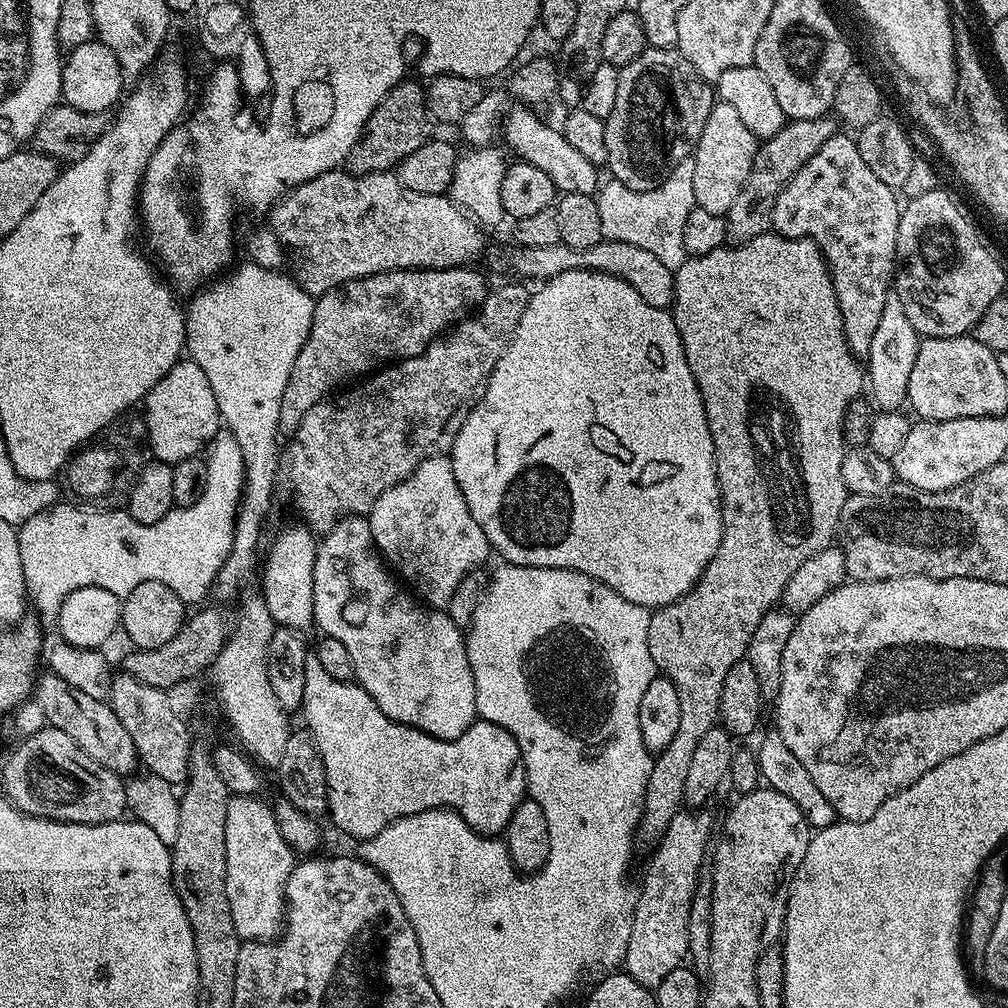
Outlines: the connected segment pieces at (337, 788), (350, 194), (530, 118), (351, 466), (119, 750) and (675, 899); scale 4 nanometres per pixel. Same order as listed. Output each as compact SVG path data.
M314 658L308 659L306 662L306 670L304 671L303 712L304 720L308 723L306 725L307 731L316 742L316 748L320 752L320 757L326 770L326 782L328 783L327 815L329 817L332 816L333 822L346 835L353 836L353 841L368 840L374 834L378 834L378 830L386 830L386 826L390 826L396 820L406 818L410 814L425 812L431 808L450 808L452 811L457 812L475 832L480 832L483 836L496 836L507 829L514 810L520 804L520 801L525 799L528 779L524 773L524 763L522 762L522 754L520 753L518 742L514 738L514 734L510 734L502 726L491 724L489 720L477 719L458 738L454 738L453 740L439 740L436 736L419 732L417 728L407 728L406 725L399 724L397 720L392 720L386 714L382 714L382 710L374 702L374 698L370 698L370 694L366 694L364 688L355 682L330 678L330 674L326 674L326 670L322 670L322 666Z
M347 170L324 172L318 178L310 178L310 182L302 182L291 192L284 193L272 205L271 216L270 227L274 235L281 244L291 251L293 248L300 255L294 271L296 283L313 294L323 294L348 280L361 280L379 272L464 266L472 262L480 251L485 251L484 236L480 233L483 231L463 208L457 208L447 195L418 194L404 188L392 172L365 176L353 176Z
M516 106L505 115L502 121L502 140L509 144L517 152L519 159L525 164L538 166L538 170L543 170L550 182L554 182L557 193L563 194L586 194L592 196L595 193L596 183L600 176L597 165L592 164L570 142L566 142L563 131L559 127L547 128L538 117L535 116L533 109L528 106Z
M520 282L508 283L512 284L502 285L497 292L496 289L489 291L488 295L484 297L483 304L479 305L471 315L461 320L460 323L455 325L451 330L437 336L428 349L422 354L418 354L409 360L401 360L393 363L391 366L381 367L379 371L369 375L363 382L352 386L357 386L357 388L349 387L347 390L341 391L329 399L319 400L313 408L304 412L304 416L300 419L298 430L291 433L289 440L292 441L290 441L289 444L287 441L286 447L282 452L282 480L283 483L284 480L288 483L288 488L292 491L292 504L300 511L300 516L304 519L301 521L303 521L307 527L311 528L313 533L323 534L329 532L329 530L345 516L364 516L371 512L374 502L382 493L386 490L390 490L390 486L402 482L426 458L439 456L445 450L451 449L454 438L462 426L462 422L466 422L466 418L472 412L472 407L484 397L484 391L490 382L494 366L498 366L498 358L502 358L502 354L508 348L509 342L512 341L512 335L515 334L516 328L520 324L522 314L528 305L529 289L524 289L527 287Z
M45 674L34 685L34 703L42 706L42 714L46 714L51 727L62 730L62 734L70 734L70 738L74 738L76 745L90 754L94 762L106 766L121 778L137 771L138 757L134 742L130 734L126 734L126 726L118 722L118 714L114 714L112 707L104 700L90 698L90 694L82 694L82 690L71 688L62 682L62 678Z
M708 810L677 812L670 826L666 826L664 835L659 837L657 844L660 845L648 864L644 885L641 883L638 888L630 942L626 946L622 968L649 990L654 990L670 970L681 967L688 960L690 906L709 855L708 839L712 836L712 816L704 811Z

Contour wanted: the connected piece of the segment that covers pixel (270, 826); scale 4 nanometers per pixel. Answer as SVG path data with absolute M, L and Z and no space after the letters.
M229 795L226 806L226 902L230 902L230 918L234 918L234 930L241 941L273 941L279 937L286 923L284 887L294 863L292 847L278 830L276 813L256 796Z

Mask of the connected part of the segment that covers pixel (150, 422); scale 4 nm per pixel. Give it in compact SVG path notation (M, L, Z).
M191 358L181 359L169 370L157 384L149 390L142 401L142 415L148 426L147 447L156 451L155 459L160 462L175 462L184 460L190 454L200 454L205 451L211 441L214 430L221 427L218 402L214 402L214 390L210 390L210 381L202 374L202 366L195 364Z

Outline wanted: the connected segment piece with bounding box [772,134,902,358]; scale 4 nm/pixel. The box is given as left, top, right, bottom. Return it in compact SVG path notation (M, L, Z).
M837 134L821 146L818 154L814 154L814 158L810 158L798 174L794 174L782 194L778 194L778 202L774 202L772 228L782 236L810 238L822 250L844 319L846 342L857 358L867 357L870 342L874 342L874 330L878 330L878 321L894 288L894 277L898 271L898 222L902 207L896 196L897 189L886 186L886 182L882 182L882 178L877 178L874 170L866 166L862 154L858 154L855 139L851 135Z

